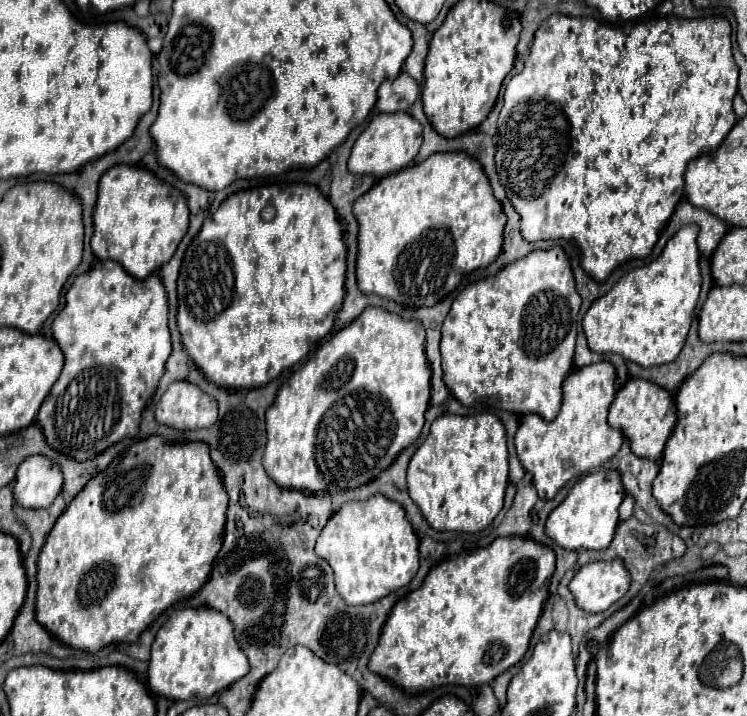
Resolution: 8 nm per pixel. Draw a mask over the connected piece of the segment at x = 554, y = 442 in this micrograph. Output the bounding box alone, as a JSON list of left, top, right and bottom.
[515,362,623,500]

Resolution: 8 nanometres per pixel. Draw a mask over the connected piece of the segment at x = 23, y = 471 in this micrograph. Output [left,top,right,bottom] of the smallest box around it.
[15,456,63,508]

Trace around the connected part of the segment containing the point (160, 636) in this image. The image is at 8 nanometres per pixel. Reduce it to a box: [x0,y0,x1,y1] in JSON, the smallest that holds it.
[147,606,249,700]

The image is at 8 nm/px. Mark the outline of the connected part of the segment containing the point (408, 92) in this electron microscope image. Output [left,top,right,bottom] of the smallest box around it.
[377,72,419,112]

